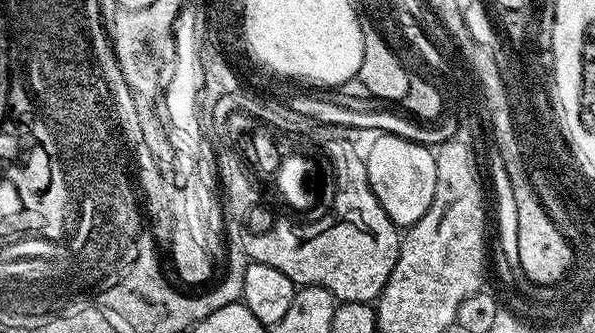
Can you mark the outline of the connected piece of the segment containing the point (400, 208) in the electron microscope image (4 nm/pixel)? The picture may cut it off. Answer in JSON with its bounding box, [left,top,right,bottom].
[366,132,437,226]

